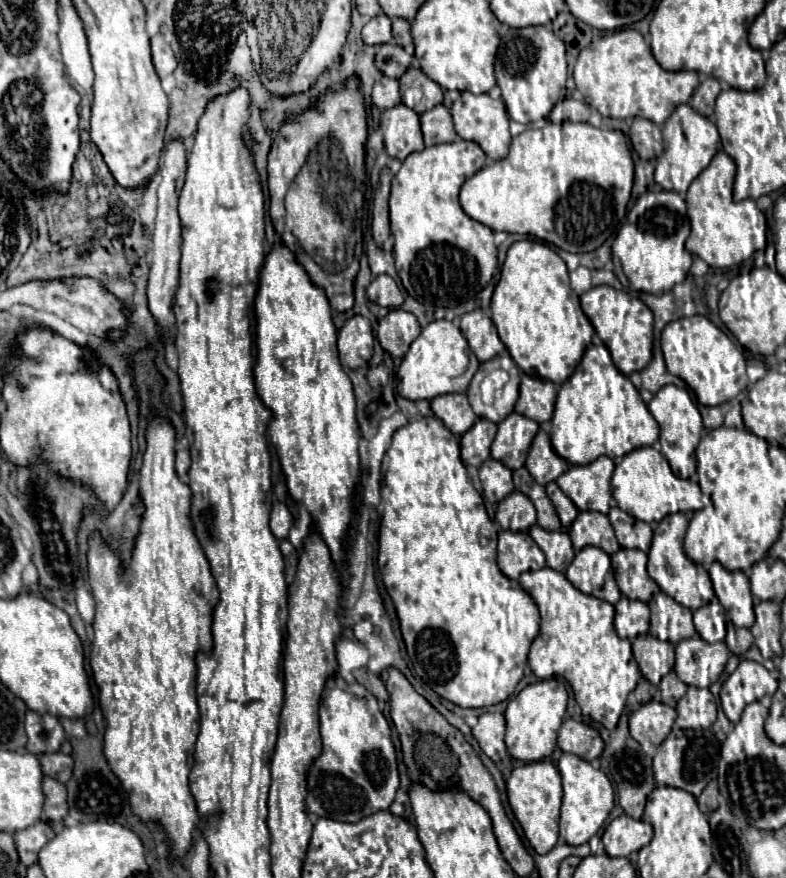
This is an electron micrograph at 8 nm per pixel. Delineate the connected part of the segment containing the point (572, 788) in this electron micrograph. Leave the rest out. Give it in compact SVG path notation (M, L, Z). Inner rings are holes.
M562 754L558 762L558 770L562 776L564 786L564 798L562 798L562 814L560 814L560 836L572 844L584 844L588 842L606 822L612 806L614 806L614 790L608 780L608 776L594 768L584 758L578 758L576 754Z

